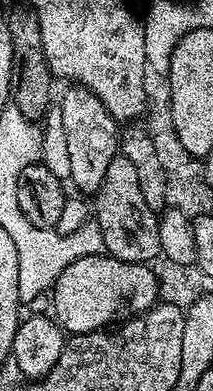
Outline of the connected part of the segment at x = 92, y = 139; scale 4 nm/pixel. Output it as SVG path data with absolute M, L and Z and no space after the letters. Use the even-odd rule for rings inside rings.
M73 84L62 95L58 108L62 115L66 144L70 155L69 182L74 183L81 194L92 195L100 189L103 176L113 157L119 152L120 127L107 107L93 92L84 86Z

